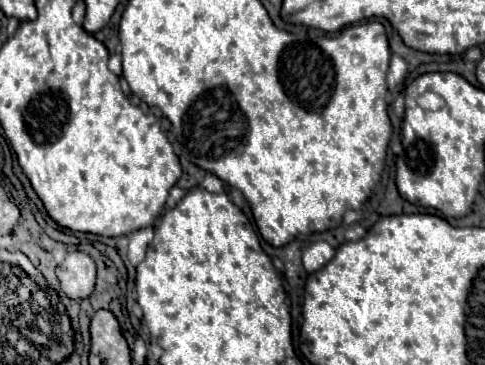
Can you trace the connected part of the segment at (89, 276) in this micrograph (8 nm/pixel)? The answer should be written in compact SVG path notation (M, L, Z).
M69 252L57 266L61 290L73 300L85 300L95 288L95 264L83 252Z

